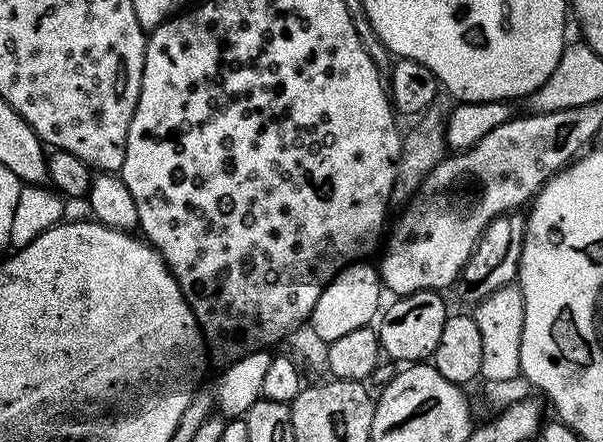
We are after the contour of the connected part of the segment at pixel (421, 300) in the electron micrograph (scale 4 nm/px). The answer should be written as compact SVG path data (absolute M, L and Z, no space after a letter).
M424 290L398 297L390 306L388 303L384 307L375 329L386 359L394 358L401 362L397 364L421 364L432 359L435 348L439 348L439 335L447 317L445 302L441 298L444 297L438 291Z

